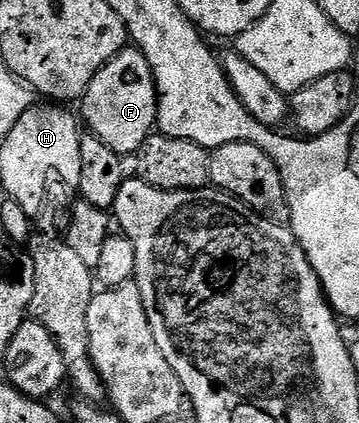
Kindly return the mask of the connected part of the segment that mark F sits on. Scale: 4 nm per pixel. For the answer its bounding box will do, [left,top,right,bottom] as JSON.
[81,48,159,156]

